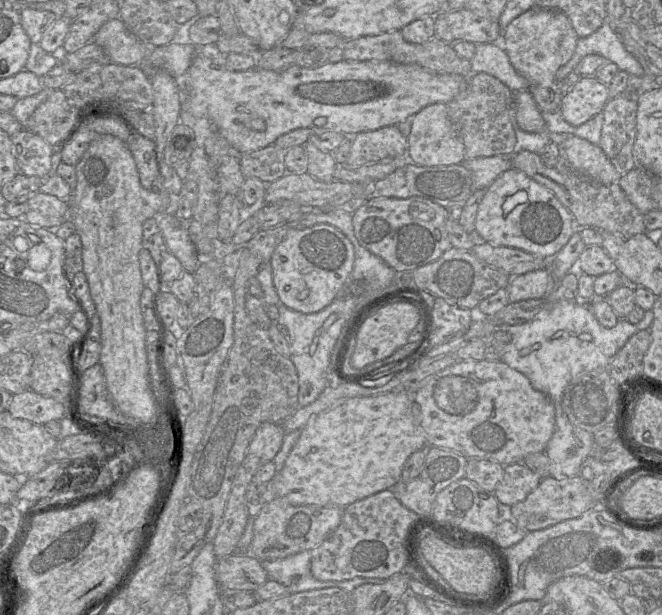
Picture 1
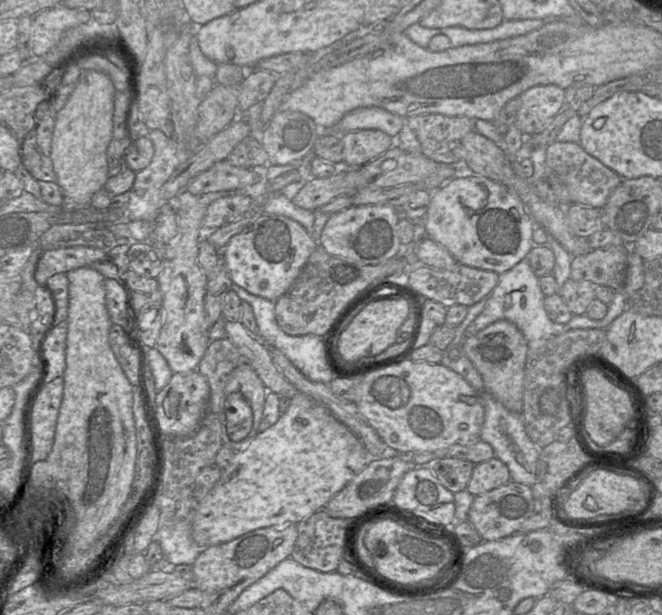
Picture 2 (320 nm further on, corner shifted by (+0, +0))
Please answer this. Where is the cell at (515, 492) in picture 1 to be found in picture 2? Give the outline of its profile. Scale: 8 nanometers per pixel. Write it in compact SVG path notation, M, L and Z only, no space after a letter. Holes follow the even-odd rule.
M498 458L477 463L466 490L477 496L489 492L511 481L508 467Z

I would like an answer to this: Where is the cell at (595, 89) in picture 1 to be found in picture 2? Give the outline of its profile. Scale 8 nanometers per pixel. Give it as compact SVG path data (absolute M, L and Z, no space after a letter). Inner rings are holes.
M538 85L519 95L521 104L515 126L524 134L543 131L561 111L565 90L556 85Z

